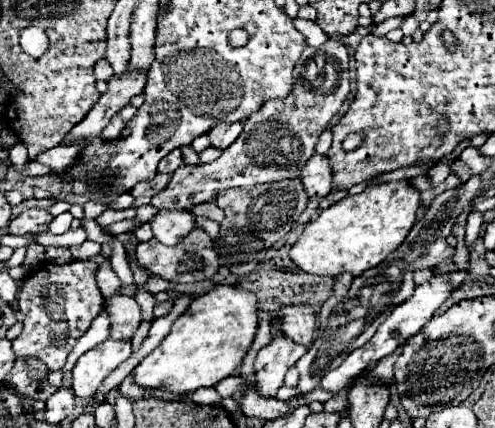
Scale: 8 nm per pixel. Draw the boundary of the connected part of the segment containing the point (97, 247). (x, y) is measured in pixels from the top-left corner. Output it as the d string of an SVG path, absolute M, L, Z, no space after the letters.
M85 240L79 246L71 246L71 254L75 260L89 260L89 258L97 256L99 252L101 252L101 244L91 242L91 240Z

